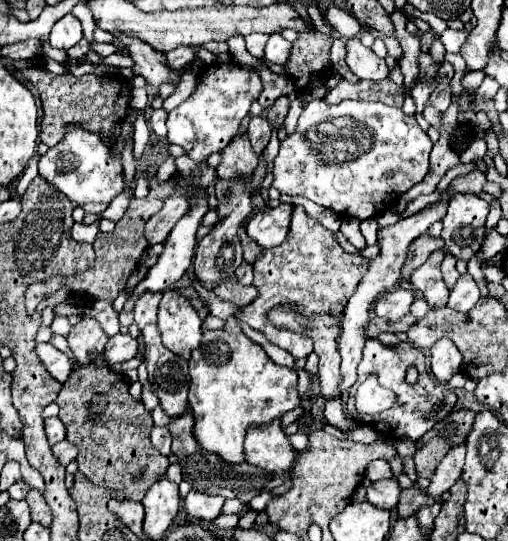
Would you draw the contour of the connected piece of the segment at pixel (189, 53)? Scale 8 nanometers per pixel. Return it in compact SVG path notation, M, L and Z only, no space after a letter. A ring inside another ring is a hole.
M182 45L182 47L176 47L172 51L166 53L166 59L168 59L168 65L170 67L184 67L188 63L192 63L196 59L196 47L188 47L188 45Z

